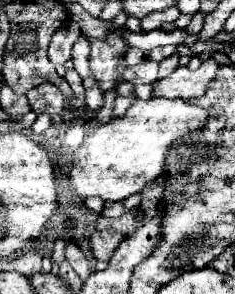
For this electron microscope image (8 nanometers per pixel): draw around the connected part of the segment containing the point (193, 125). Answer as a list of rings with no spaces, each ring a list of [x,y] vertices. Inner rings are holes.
[[[183,99],[135,101],[123,117],[99,125],[91,135],[87,135],[83,145],[73,153],[69,177],[75,193],[81,201],[87,197],[123,201],[133,193],[141,193],[161,177],[171,143],[197,133],[205,121],[207,111],[185,103]]]

